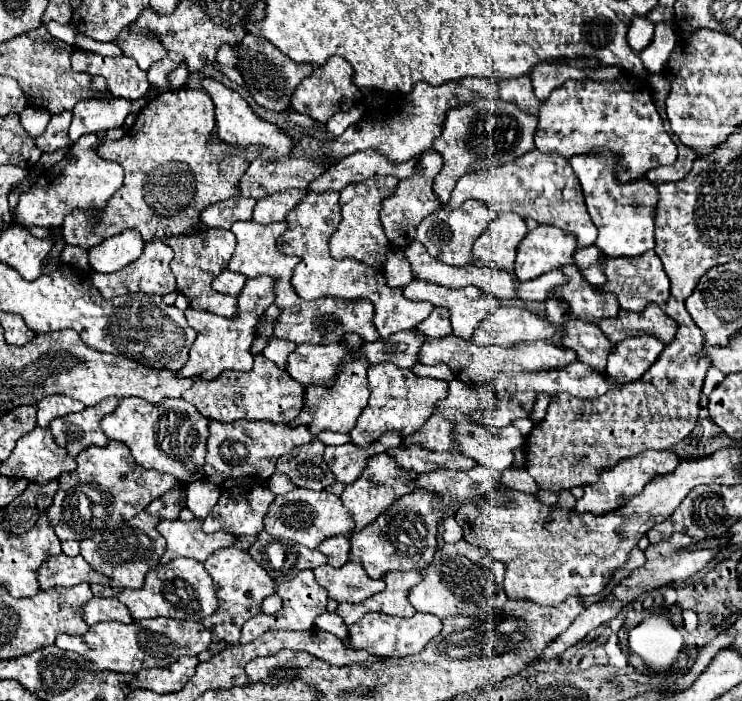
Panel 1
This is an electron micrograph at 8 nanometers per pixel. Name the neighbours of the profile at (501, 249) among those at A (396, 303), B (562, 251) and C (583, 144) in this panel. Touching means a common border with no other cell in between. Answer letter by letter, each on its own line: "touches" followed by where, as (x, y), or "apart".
A: apart
B: touches (517, 248)
C: apart

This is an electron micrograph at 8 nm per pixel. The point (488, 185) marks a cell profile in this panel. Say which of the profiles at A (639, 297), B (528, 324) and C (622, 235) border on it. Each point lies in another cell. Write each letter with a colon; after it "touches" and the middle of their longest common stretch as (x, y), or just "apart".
A: touches (586, 246)
B: apart
C: touches (583, 200)

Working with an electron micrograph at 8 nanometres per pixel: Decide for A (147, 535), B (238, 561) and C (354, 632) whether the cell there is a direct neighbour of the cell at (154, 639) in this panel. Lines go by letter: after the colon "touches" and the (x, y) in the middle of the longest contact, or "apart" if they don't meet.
A: apart
B: touches (207, 630)
C: apart

